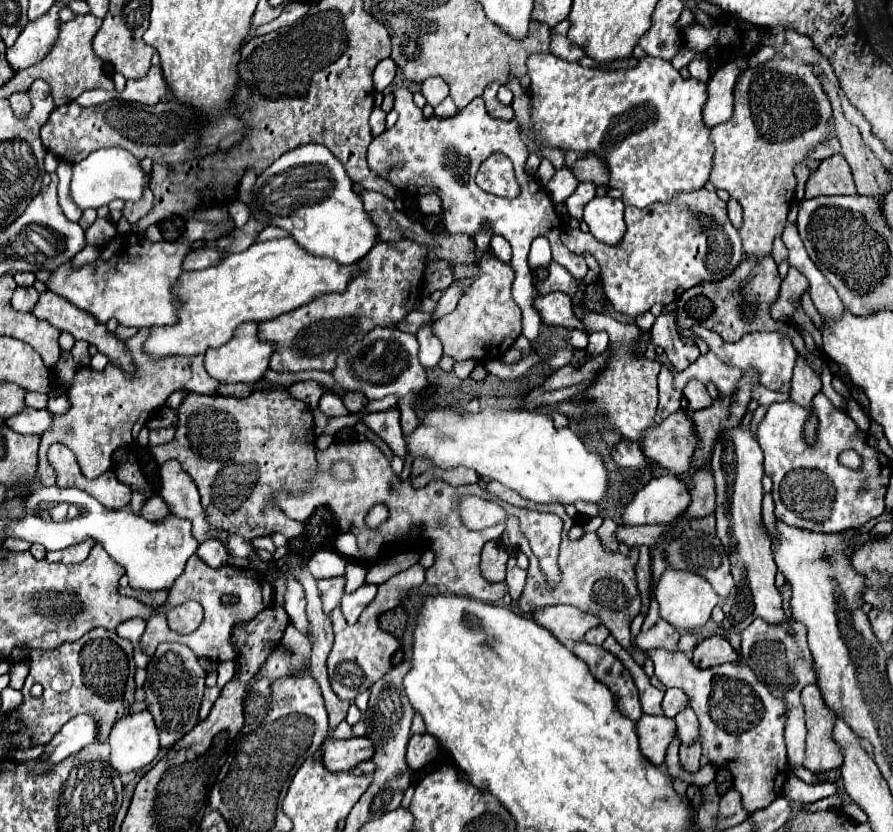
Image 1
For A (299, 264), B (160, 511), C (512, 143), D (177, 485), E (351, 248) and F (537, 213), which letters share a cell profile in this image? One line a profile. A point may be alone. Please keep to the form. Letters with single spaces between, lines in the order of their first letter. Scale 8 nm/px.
A
B
C F
D
E

